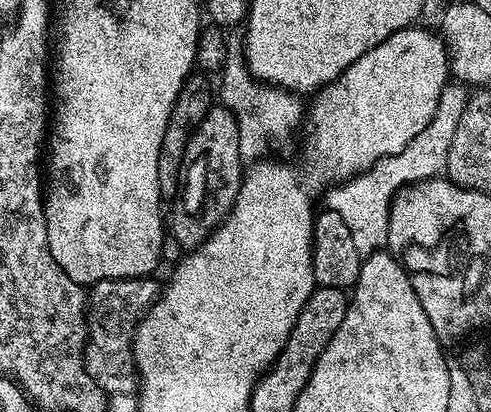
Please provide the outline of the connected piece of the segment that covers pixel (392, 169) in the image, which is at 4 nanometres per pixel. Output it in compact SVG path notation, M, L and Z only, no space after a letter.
M445 85L435 108L435 116L431 116L431 124L427 124L427 128L423 128L423 132L419 132L419 136L415 136L415 140L411 140L411 144L407 144L403 152L379 160L370 170L356 174L328 191L328 209L343 216L347 228L351 228L355 248L359 248L363 256L386 249L389 241L389 205L393 203L394 194L406 186L415 185L416 182L438 177L444 171L447 152L451 148L451 136L455 136L455 128L459 128L459 116L463 116L465 111L466 97L467 90L464 85Z

